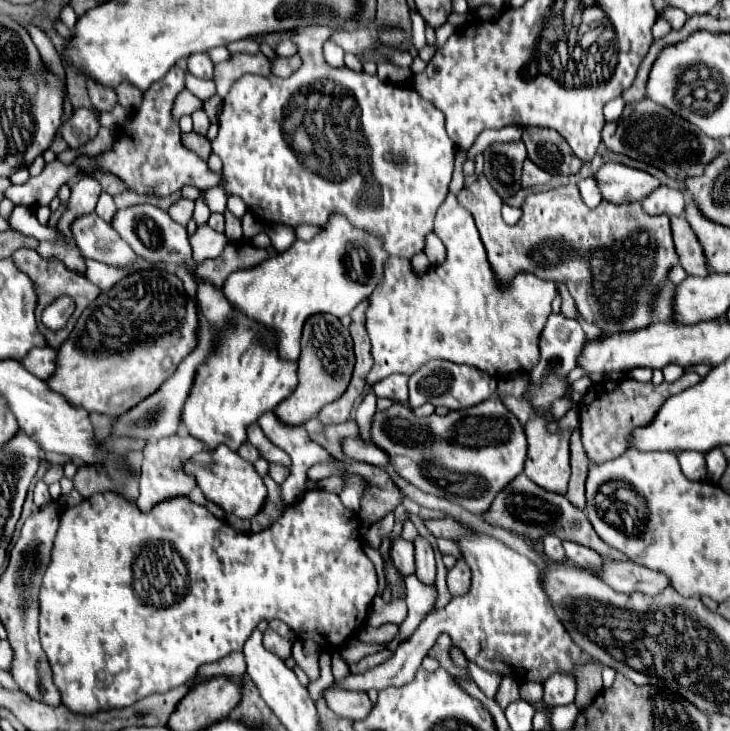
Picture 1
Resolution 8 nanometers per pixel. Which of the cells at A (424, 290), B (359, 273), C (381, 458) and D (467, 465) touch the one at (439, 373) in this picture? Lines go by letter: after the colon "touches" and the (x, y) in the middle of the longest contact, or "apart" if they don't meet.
A: touches (455, 363)
B: apart
C: apart
D: touches (472, 405)

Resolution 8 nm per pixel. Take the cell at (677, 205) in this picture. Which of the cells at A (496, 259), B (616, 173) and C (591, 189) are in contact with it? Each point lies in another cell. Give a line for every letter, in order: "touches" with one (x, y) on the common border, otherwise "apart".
A: touches (652, 214)
B: touches (650, 192)
C: apart

